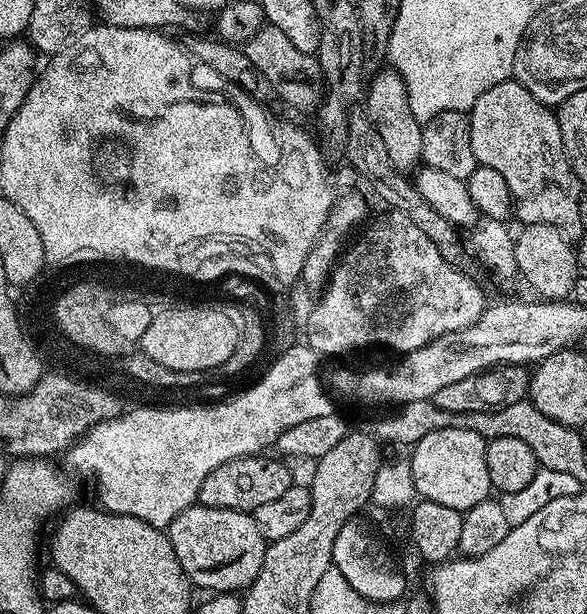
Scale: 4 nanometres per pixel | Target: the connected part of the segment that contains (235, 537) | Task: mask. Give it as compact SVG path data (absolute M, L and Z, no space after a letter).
M195 504L180 512L168 527L170 542L190 585L216 594L245 591L264 564L267 541L256 528L253 513Z

